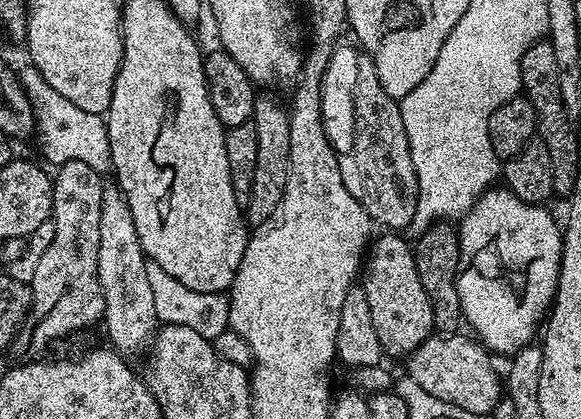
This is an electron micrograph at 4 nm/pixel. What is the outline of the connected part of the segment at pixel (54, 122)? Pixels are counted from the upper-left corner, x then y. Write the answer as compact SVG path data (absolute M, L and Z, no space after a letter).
M27 67L21 73L21 80L23 90L31 101L31 110L35 112L35 133L39 137L39 145L44 155L52 161L52 166L58 167L67 161L80 161L100 171L110 170L111 152L104 118L95 121L99 114L81 111L81 107L69 103L65 95L57 95L57 91L45 83L45 79L34 67Z

